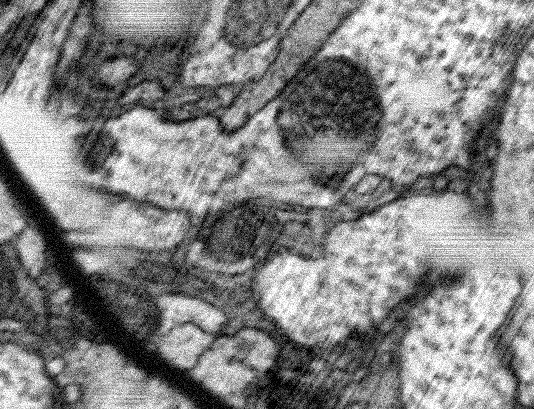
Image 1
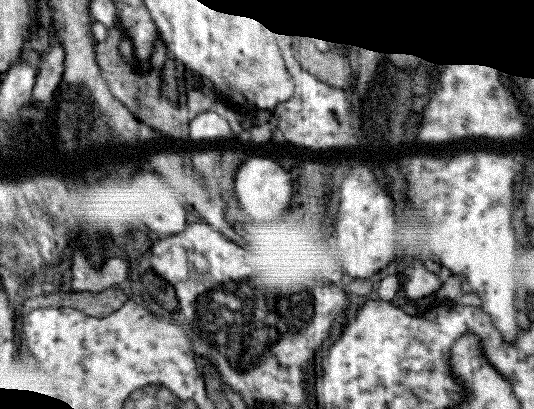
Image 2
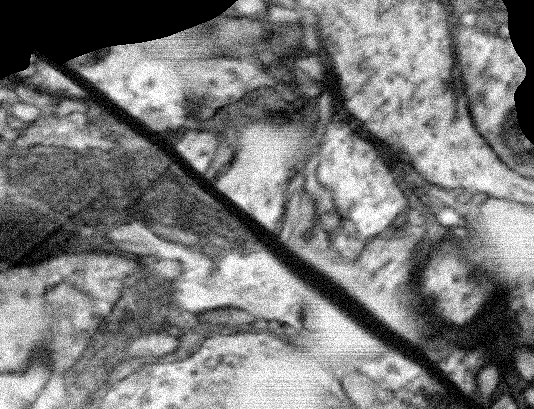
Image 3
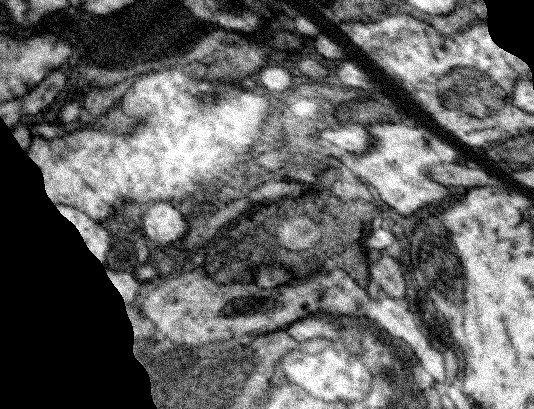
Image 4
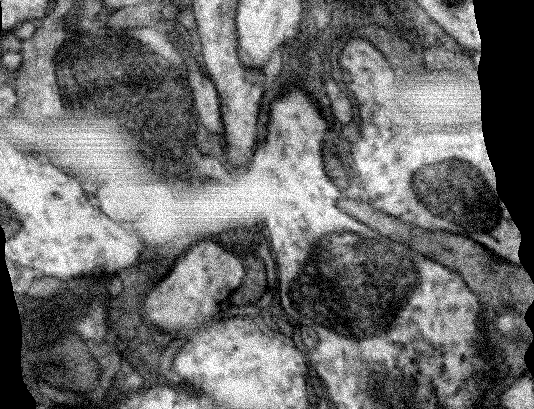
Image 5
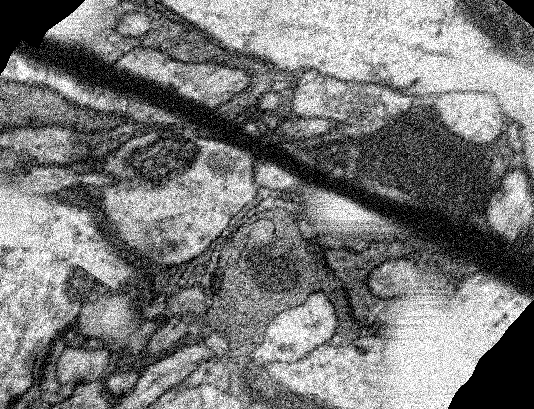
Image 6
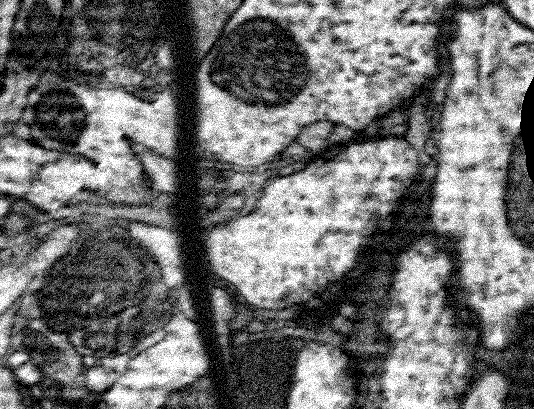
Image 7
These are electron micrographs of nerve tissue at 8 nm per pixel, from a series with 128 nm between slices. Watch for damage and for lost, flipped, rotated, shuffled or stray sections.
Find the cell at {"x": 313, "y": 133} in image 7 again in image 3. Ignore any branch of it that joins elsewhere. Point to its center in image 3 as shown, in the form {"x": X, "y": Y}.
{"x": 348, "y": 248}

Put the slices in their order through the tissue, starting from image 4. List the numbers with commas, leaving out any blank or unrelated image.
4, 6, 2, 3, 5, 1, 7

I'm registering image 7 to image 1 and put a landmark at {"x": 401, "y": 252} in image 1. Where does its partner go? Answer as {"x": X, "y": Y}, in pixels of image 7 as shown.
{"x": 347, "y": 209}

